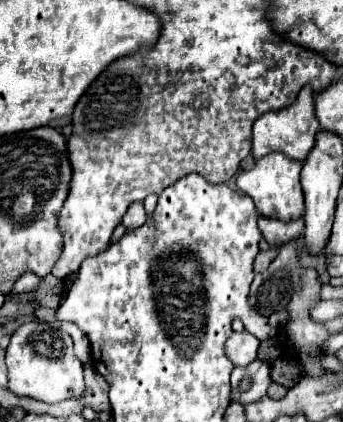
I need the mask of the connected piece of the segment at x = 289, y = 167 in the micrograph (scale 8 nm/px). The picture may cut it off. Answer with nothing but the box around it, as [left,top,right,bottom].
[237,151,303,221]

